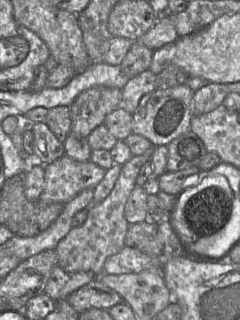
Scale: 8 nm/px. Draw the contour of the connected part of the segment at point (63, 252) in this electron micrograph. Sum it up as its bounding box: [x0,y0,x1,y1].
[55,149,153,276]

